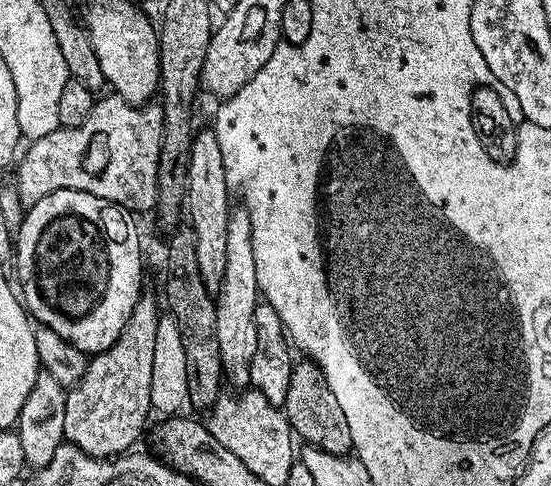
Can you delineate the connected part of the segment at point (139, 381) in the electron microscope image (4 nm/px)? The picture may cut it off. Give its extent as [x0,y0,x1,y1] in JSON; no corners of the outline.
[64,294,160,458]

